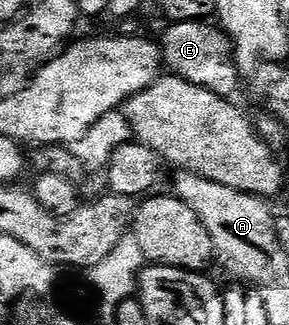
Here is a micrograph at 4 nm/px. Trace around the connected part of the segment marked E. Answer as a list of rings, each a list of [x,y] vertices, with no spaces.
[[[178,20],[170,23],[169,29],[162,34],[161,40],[159,39],[161,62],[172,75],[178,76],[180,80],[186,80],[195,86],[211,90],[216,96],[229,98],[232,97],[232,92],[237,88],[237,64],[233,61],[235,48],[220,27],[214,26],[212,28],[211,25],[212,23],[200,20]]]

